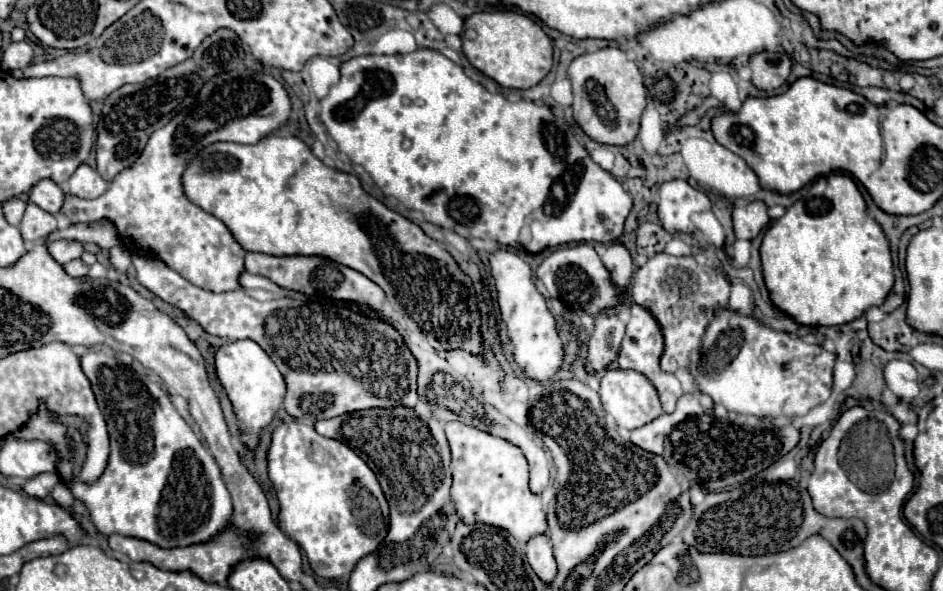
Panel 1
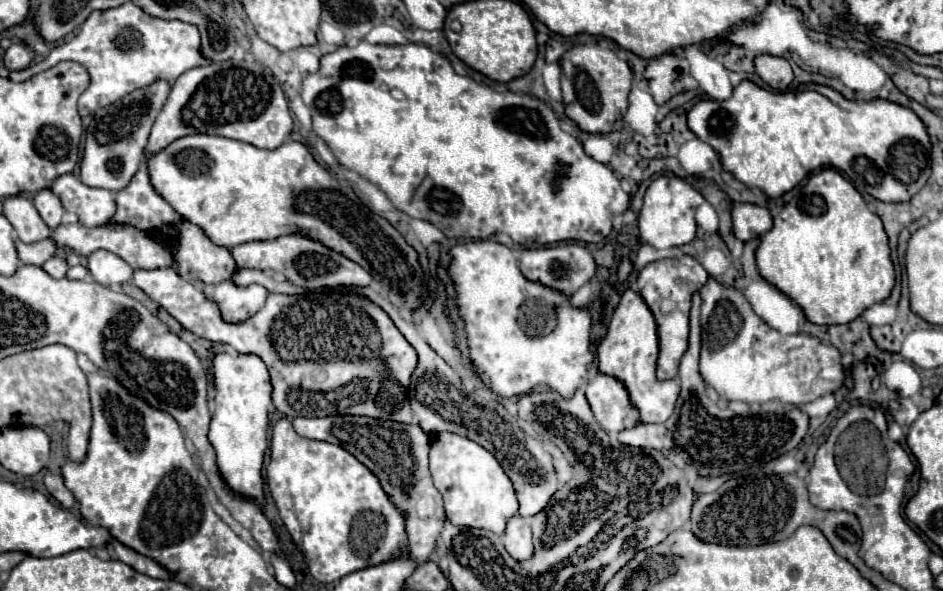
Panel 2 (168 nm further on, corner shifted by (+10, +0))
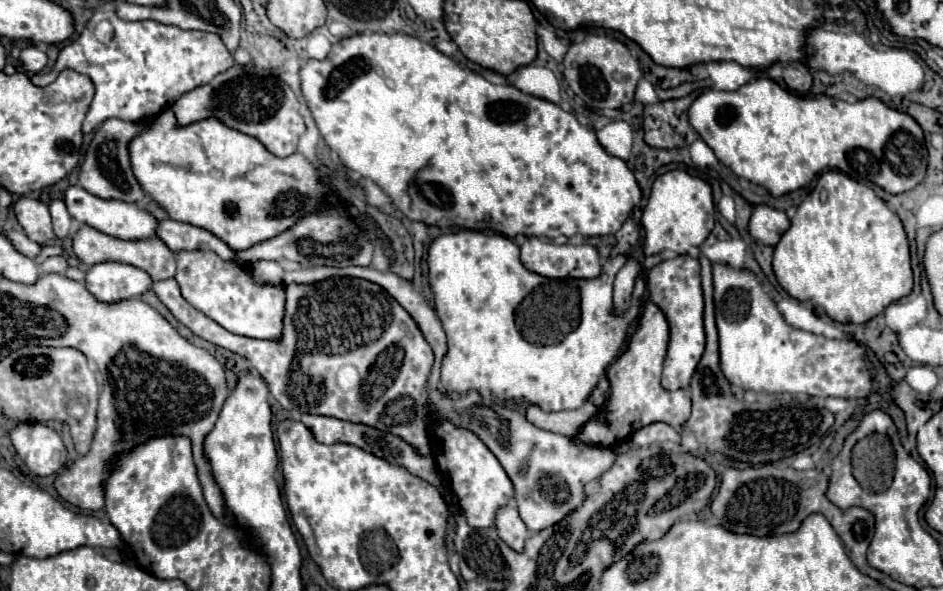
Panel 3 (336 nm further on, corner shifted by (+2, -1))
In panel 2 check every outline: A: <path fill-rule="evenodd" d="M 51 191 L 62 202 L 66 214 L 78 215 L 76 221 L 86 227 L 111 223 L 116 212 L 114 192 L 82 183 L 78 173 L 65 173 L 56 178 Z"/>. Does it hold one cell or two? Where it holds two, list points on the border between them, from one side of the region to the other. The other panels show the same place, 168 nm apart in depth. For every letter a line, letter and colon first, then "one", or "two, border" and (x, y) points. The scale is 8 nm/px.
A: one

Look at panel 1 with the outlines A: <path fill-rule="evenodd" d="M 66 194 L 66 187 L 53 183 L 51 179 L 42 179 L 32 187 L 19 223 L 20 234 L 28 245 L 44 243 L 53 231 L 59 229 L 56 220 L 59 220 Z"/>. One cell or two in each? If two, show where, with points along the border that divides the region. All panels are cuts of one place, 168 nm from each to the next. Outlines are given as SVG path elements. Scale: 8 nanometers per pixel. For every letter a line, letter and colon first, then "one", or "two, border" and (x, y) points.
A: two, border (28, 201), (35, 202), (41, 208), (57, 216)

